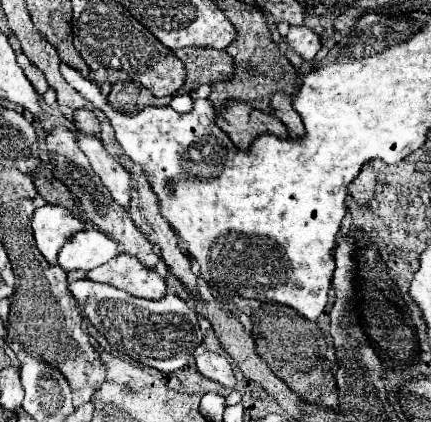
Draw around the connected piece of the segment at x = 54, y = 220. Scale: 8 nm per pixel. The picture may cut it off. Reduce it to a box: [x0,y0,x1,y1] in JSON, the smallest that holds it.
[32,205,84,265]

